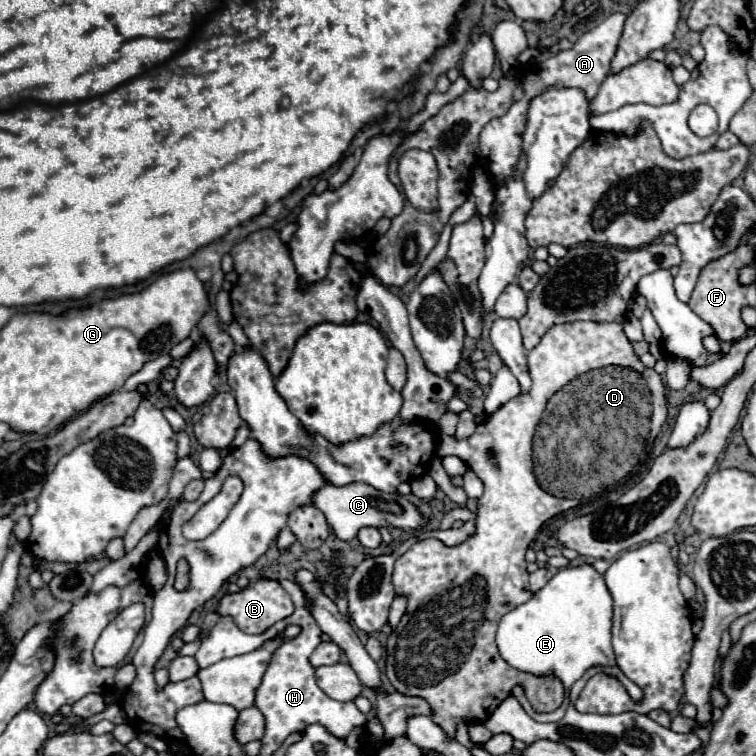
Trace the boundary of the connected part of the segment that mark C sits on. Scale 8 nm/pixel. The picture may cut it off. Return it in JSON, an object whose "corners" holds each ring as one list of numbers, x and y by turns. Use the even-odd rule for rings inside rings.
{"corners":[[326,483,324,487,320,487,314,493,312,505,318,507,326,515,334,535,340,541,354,539,358,529,362,529,362,527,382,527,384,525,384,527,398,527,402,531,416,531,416,527,424,525,424,517,416,511,416,507,406,497,402,497,398,493,382,493,366,483,348,483,344,487]]}

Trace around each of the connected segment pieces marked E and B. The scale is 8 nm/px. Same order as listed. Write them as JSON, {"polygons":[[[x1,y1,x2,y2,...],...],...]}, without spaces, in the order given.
{"polygons":[[[582,563,576,567,560,569,540,591,536,591,530,601,518,605,510,613,506,613,498,623,496,643,500,655,512,667,544,675,554,671,556,677,564,683,566,699,552,713,536,713,528,703,524,689,516,687,512,695,520,701,524,711,536,721,558,721,564,717,568,707,568,691,574,681,578,681,584,671,590,667,614,667,614,651,612,651,612,595,604,583,604,575,600,575,590,563]],[[258,579,254,585,250,585,248,589,242,589,238,593,228,593,220,599,218,605,218,613,220,615,232,615,236,625,240,629,244,629,246,633,262,633,266,631,270,625,274,625,276,621,288,617,288,613,292,613,292,599,288,597,288,593,280,587,278,581,270,581,270,579]]]}

